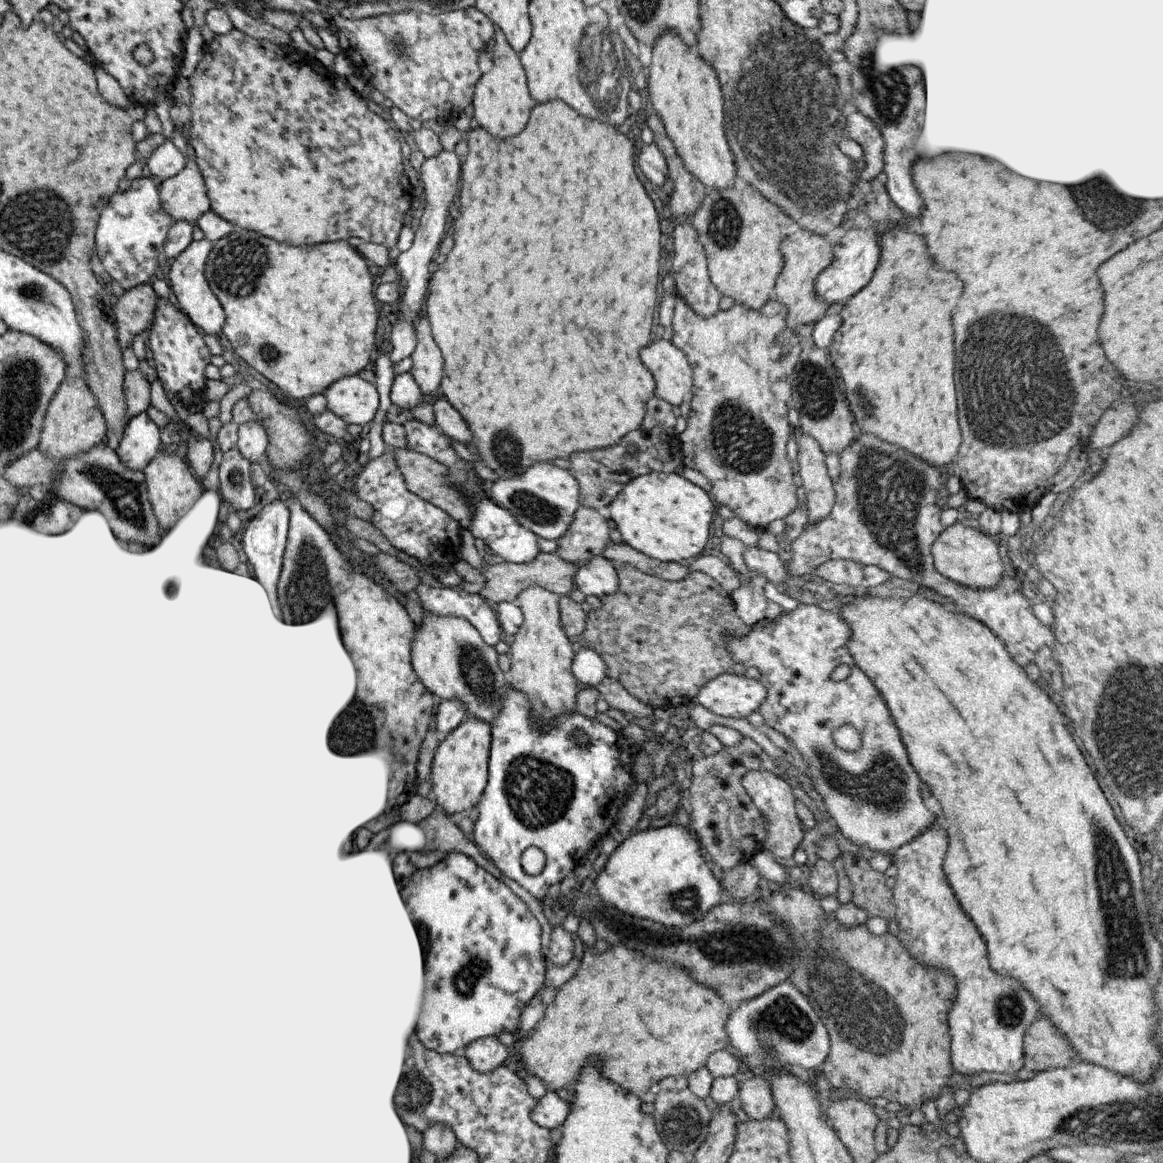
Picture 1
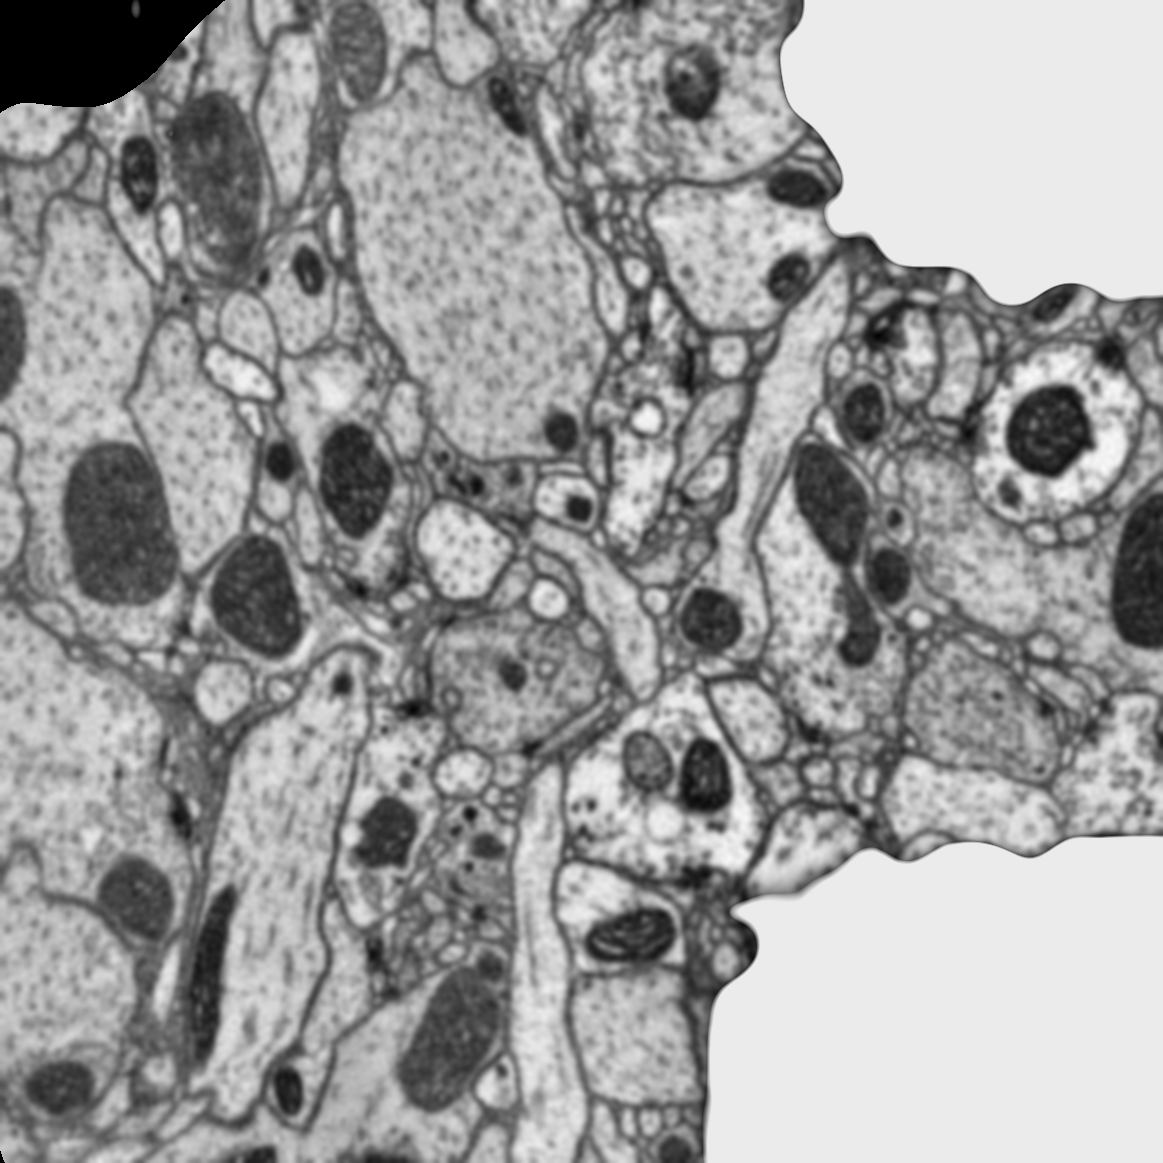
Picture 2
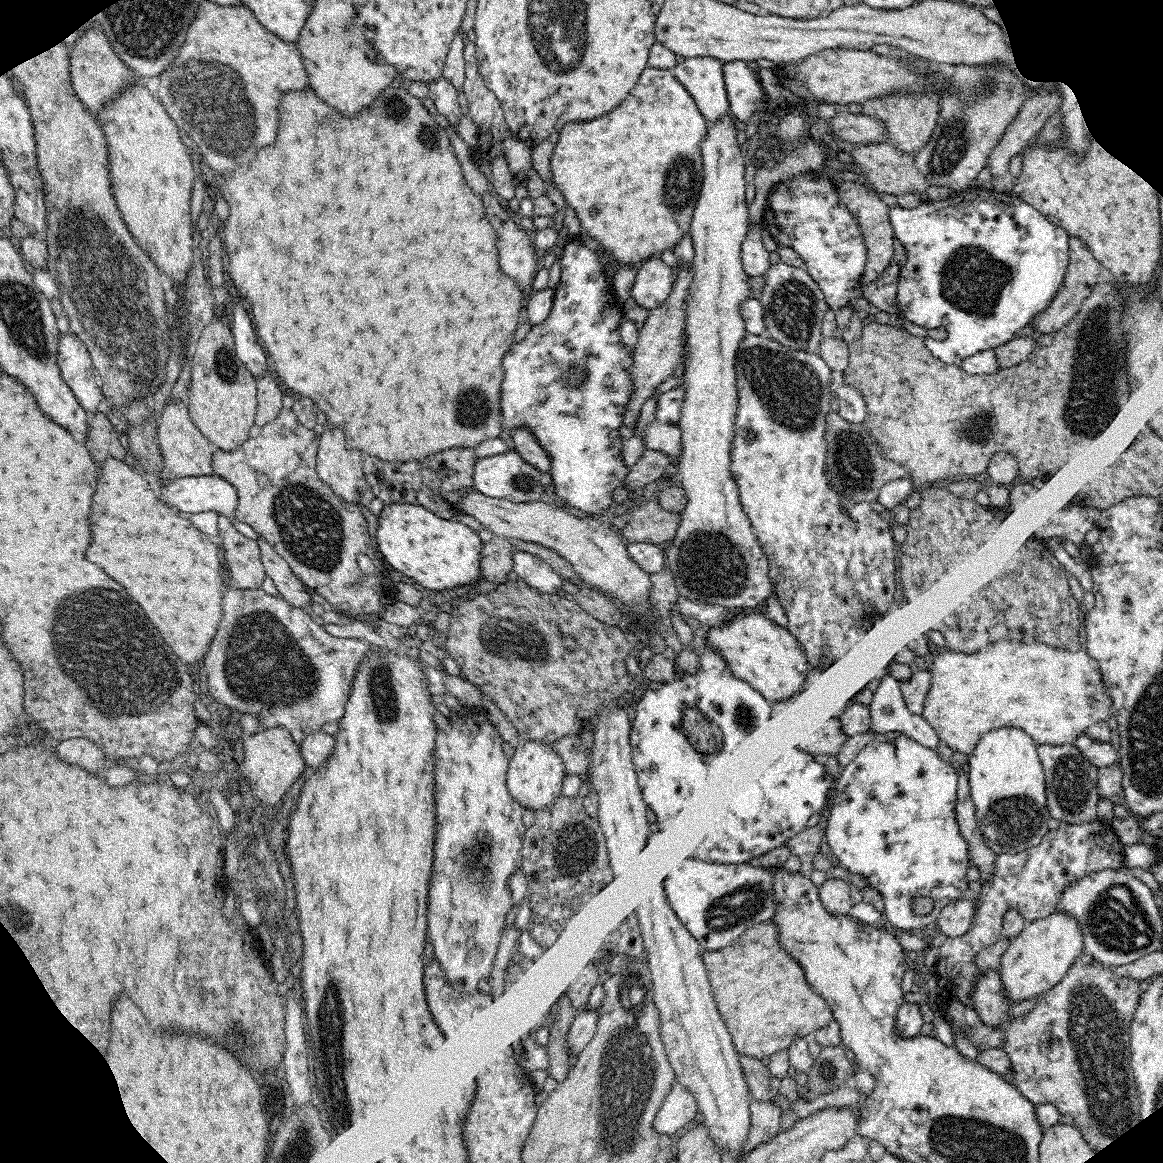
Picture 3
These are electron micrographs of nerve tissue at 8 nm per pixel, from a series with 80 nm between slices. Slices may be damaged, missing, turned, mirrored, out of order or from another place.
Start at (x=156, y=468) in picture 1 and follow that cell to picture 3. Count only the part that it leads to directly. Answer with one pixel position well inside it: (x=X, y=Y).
(x=865, y=206)

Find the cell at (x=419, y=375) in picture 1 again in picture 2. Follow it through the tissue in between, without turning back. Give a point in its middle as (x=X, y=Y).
(x=612, y=298)

